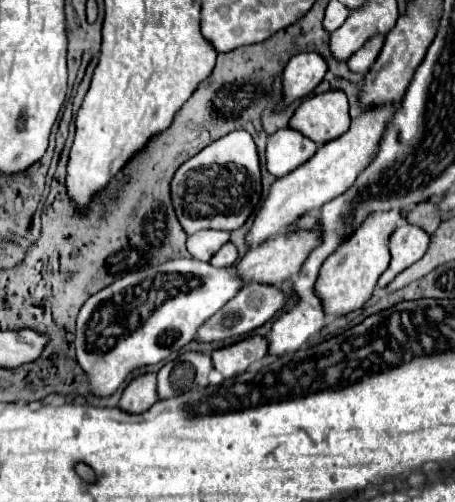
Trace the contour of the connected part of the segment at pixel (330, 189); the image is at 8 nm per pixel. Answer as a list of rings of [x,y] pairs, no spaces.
[[[377,106],[371,110],[363,110],[357,118],[351,120],[351,128],[341,134],[339,138],[319,146],[317,154],[307,160],[303,166],[293,170],[291,174],[273,182],[267,200],[263,202],[261,210],[255,216],[255,224],[247,234],[247,242],[251,246],[265,242],[271,236],[277,236],[287,230],[287,226],[295,224],[303,214],[311,210],[319,210],[325,202],[333,200],[335,196],[343,194],[359,176],[359,172],[371,162],[383,130],[391,116],[397,112],[399,106]]]

